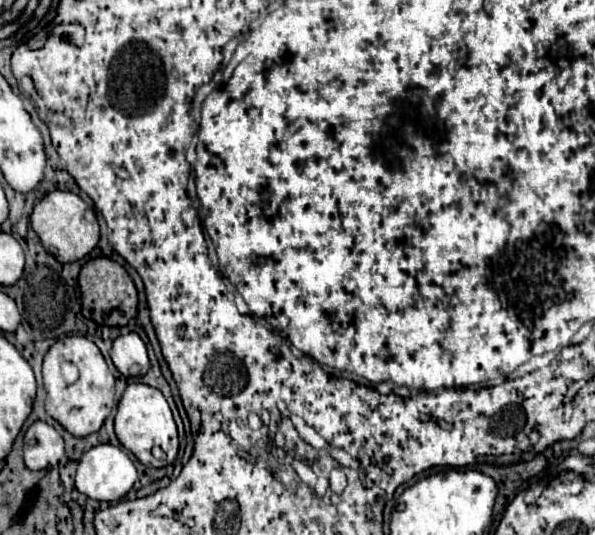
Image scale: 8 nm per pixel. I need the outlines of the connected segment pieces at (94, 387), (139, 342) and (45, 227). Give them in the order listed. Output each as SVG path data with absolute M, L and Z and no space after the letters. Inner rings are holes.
M68 336L58 340L44 356L44 388L46 388L46 412L62 424L72 436L88 436L100 430L104 420L116 406L114 385L115 377L108 370L108 364L98 350L98 346L84 336ZM62 362L72 362L80 370L80 378L74 384L66 384L60 374Z
M136 332L118 336L114 340L112 350L110 350L110 358L112 358L114 366L118 368L118 372L126 378L142 376L150 368L146 344Z
M54 190L48 196L44 196L30 216L30 224L34 232L40 236L44 248L62 264L82 260L86 254L92 252L92 248L98 244L100 230L94 210L76 194Z

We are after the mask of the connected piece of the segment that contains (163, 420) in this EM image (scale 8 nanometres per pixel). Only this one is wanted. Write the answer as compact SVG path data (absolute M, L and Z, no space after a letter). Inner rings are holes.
M134 382L134 384L126 386L114 418L114 431L120 440L120 444L126 450L130 450L142 464L162 468L162 466L172 464L172 460L175 460L178 454L180 440L172 412L170 412L170 406L158 388L152 388L148 384ZM156 444L166 452L166 456L168 456L166 460L156 460L152 456L150 450Z

